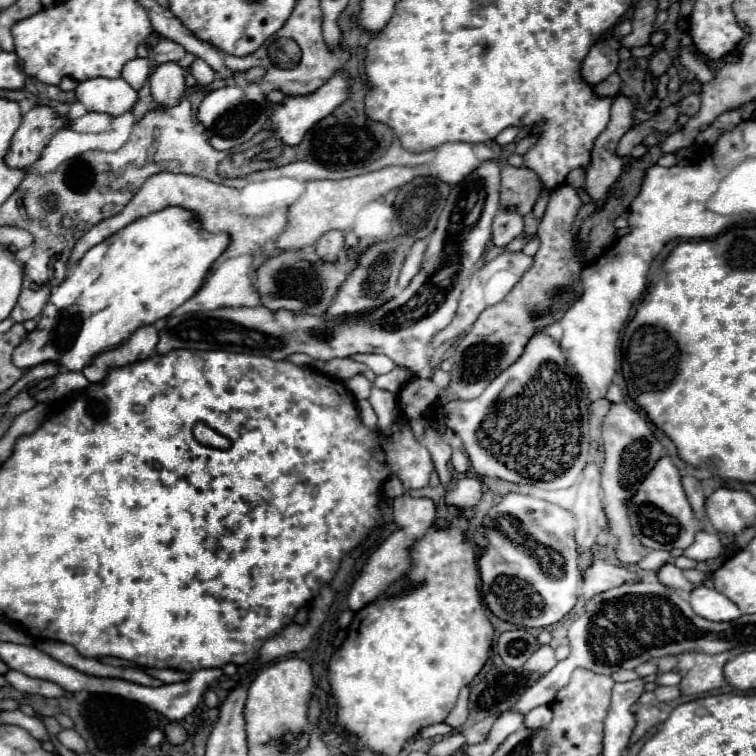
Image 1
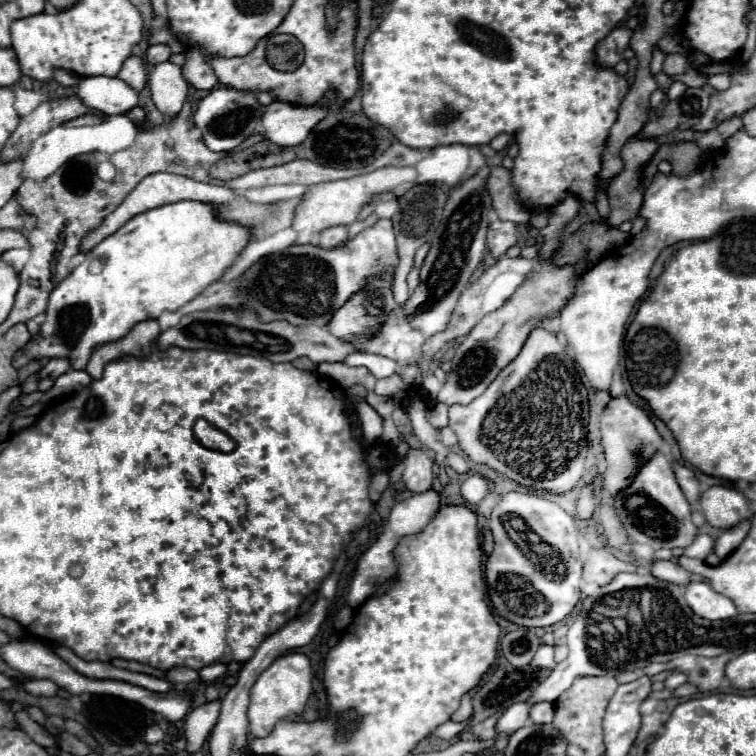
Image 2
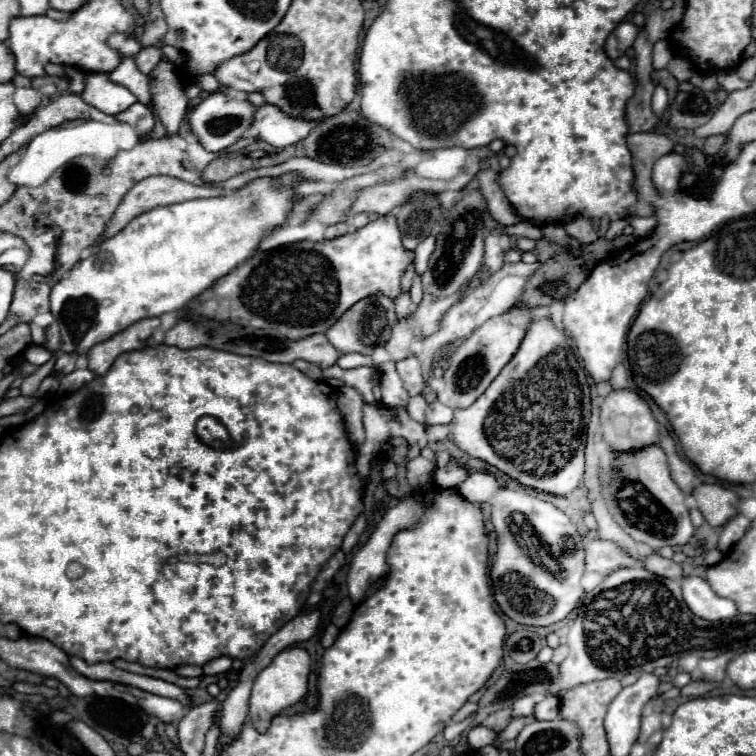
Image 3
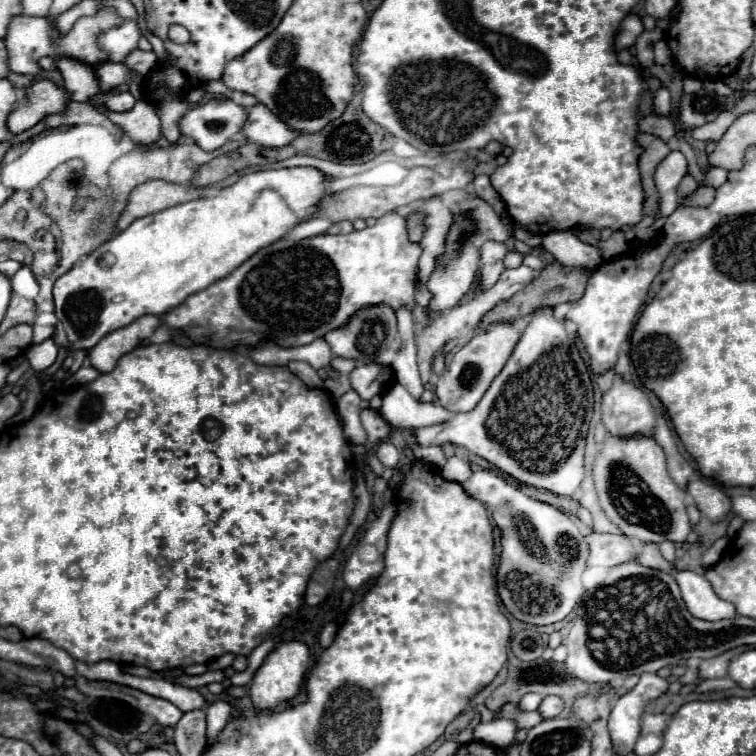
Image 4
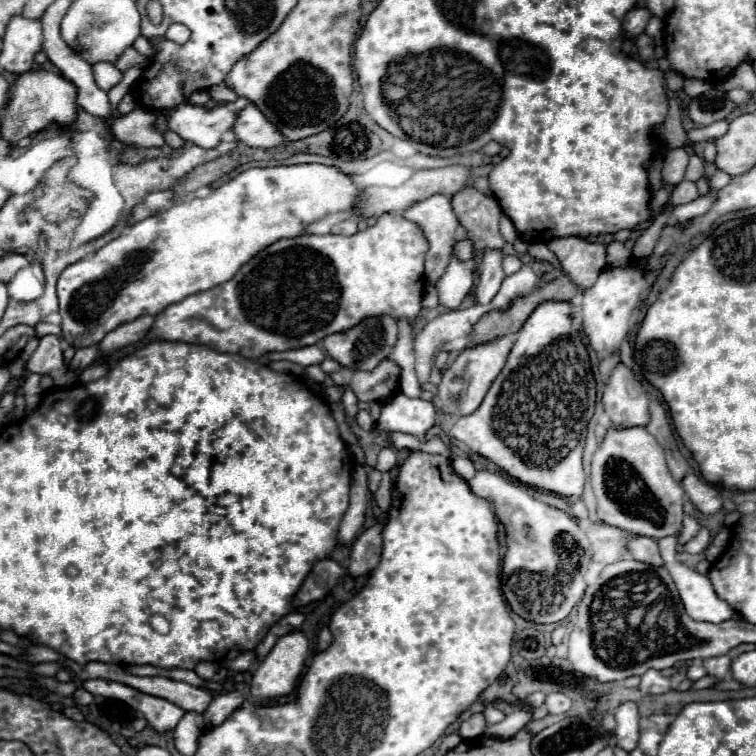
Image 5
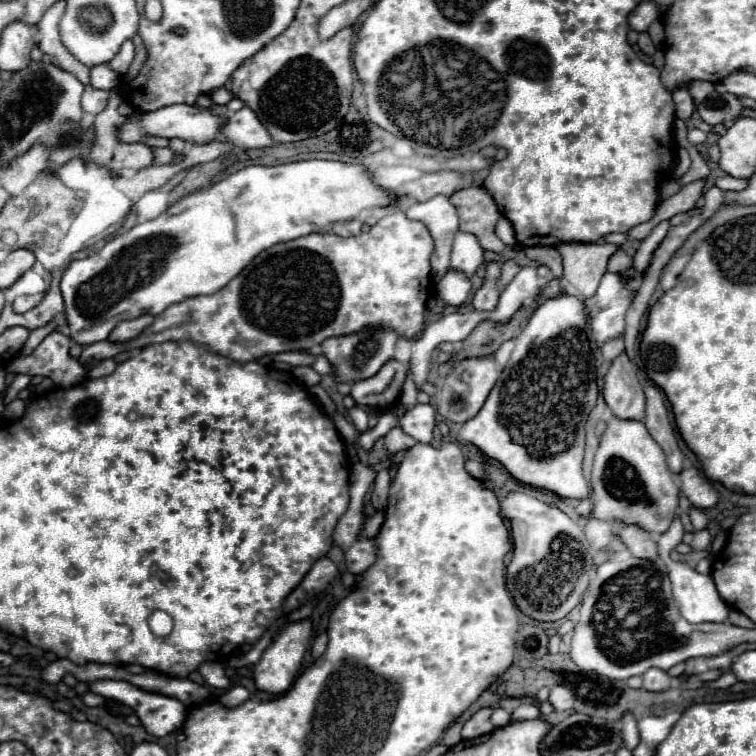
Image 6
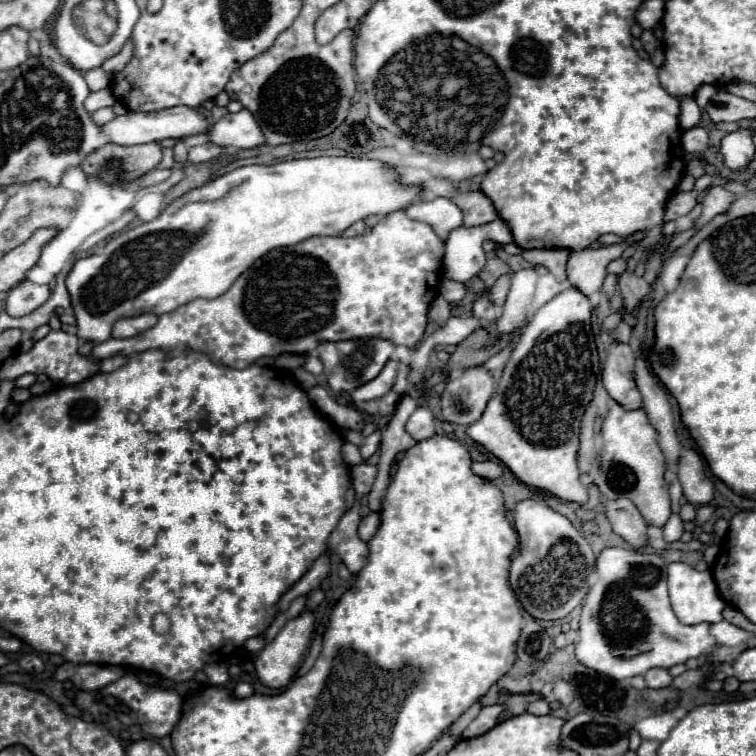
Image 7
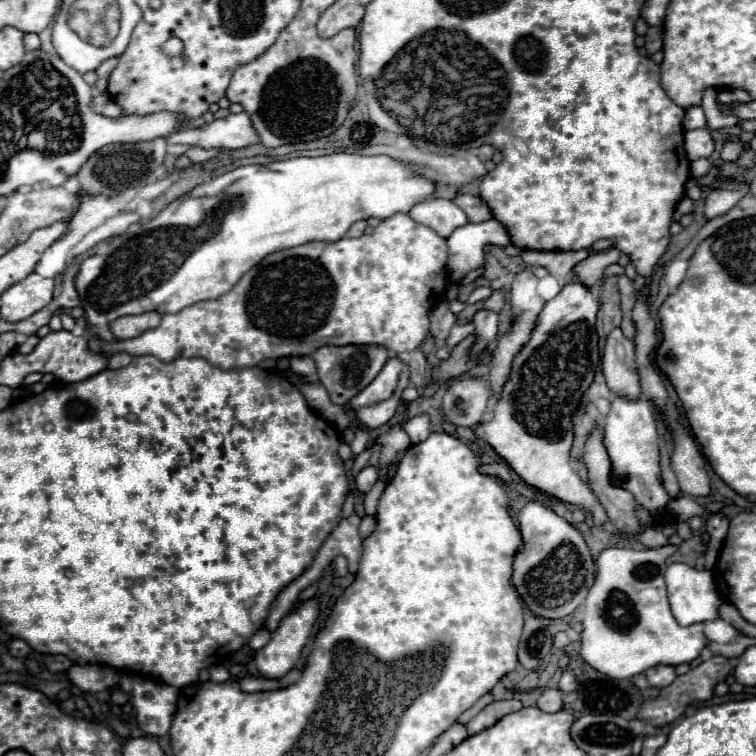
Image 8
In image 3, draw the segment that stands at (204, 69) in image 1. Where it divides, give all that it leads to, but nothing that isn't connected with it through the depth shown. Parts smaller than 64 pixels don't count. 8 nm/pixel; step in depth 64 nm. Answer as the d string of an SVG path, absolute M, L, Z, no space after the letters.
M204 74L204 76L198 76L198 86L204 90L204 92L218 92L222 86L220 82L212 76L212 74Z

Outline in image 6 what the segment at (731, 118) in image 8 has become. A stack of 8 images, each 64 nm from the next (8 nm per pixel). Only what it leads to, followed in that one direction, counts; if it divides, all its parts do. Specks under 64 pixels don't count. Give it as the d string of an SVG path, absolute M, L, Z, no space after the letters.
M692 82L692 84L688 86L688 92L692 94L694 102L698 102L698 104L700 104L712 90L714 90L714 84L712 84L712 82Z

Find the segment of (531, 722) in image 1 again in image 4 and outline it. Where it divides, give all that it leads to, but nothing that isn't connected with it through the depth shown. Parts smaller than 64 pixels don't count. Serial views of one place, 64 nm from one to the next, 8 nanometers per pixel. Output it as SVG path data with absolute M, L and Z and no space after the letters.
M546 696L538 710L544 718L556 718L556 716L562 714L564 708L566 708L566 702L560 696Z

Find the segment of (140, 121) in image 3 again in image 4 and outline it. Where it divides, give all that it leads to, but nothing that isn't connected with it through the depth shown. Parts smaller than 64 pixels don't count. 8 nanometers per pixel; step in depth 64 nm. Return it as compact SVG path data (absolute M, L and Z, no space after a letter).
M138 100L132 110L122 114L112 112L106 106L96 106L96 110L106 114L136 146L152 146L160 140L160 118L154 110L146 112L146 106L150 104Z

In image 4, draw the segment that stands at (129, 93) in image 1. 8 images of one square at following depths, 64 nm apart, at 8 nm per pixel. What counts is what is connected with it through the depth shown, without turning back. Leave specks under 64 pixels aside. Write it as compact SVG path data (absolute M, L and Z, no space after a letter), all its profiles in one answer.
M104 92L100 96L100 104L108 106L114 112L126 112L136 104L136 98L130 92L122 92L122 94L114 94L114 92Z

